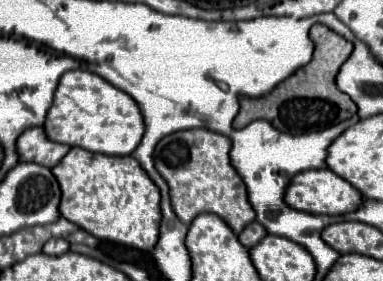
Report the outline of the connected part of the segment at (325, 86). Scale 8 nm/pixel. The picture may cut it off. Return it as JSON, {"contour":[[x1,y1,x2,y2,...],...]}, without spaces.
{"contour":[[315,24,311,28,311,40,315,42,313,60,307,66,303,66,301,70,297,70,293,76,289,76,285,82,281,82,267,96,253,98,253,100,251,98,241,100,241,110,237,114,237,120,233,122,235,128,245,128,253,120,263,118,281,132,307,134,307,132,325,130,325,128,335,126,343,120,349,120,351,116,357,114,355,102,347,94,343,94,335,82,339,68,353,52,353,44,323,24]]}

